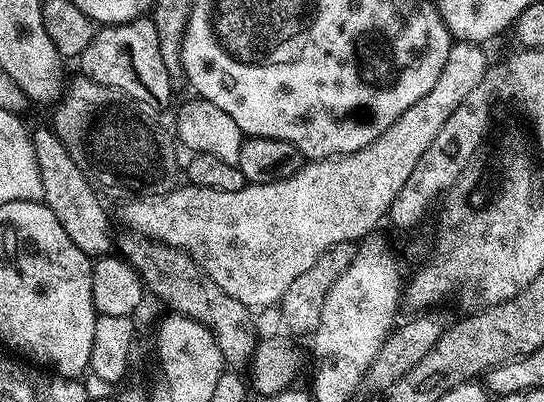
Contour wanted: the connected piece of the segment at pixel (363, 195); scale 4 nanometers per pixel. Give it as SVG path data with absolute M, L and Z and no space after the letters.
M451 42L448 49L448 61L444 61L444 69L440 69L440 77L436 77L436 85L416 101L409 109L404 109L376 141L372 141L364 149L356 153L339 155L333 159L320 159L303 162L302 168L292 177L284 181L271 183L247 183L244 189L236 189L232 193L224 193L220 189L204 189L179 185L162 195L145 193L134 197L131 203L122 207L122 219L135 235L145 235L158 243L166 243L186 254L191 255L200 269L212 277L229 296L251 309L270 307L281 304L284 293L296 277L316 262L320 253L327 251L332 245L354 243L366 238L375 230L381 219L385 220L390 213L392 201L396 201L396 193L404 189L404 181L416 169L420 157L424 157L428 145L436 138L436 133L444 129L444 121L456 113L456 109L466 100L468 93L480 85L486 75L488 62L477 43Z

